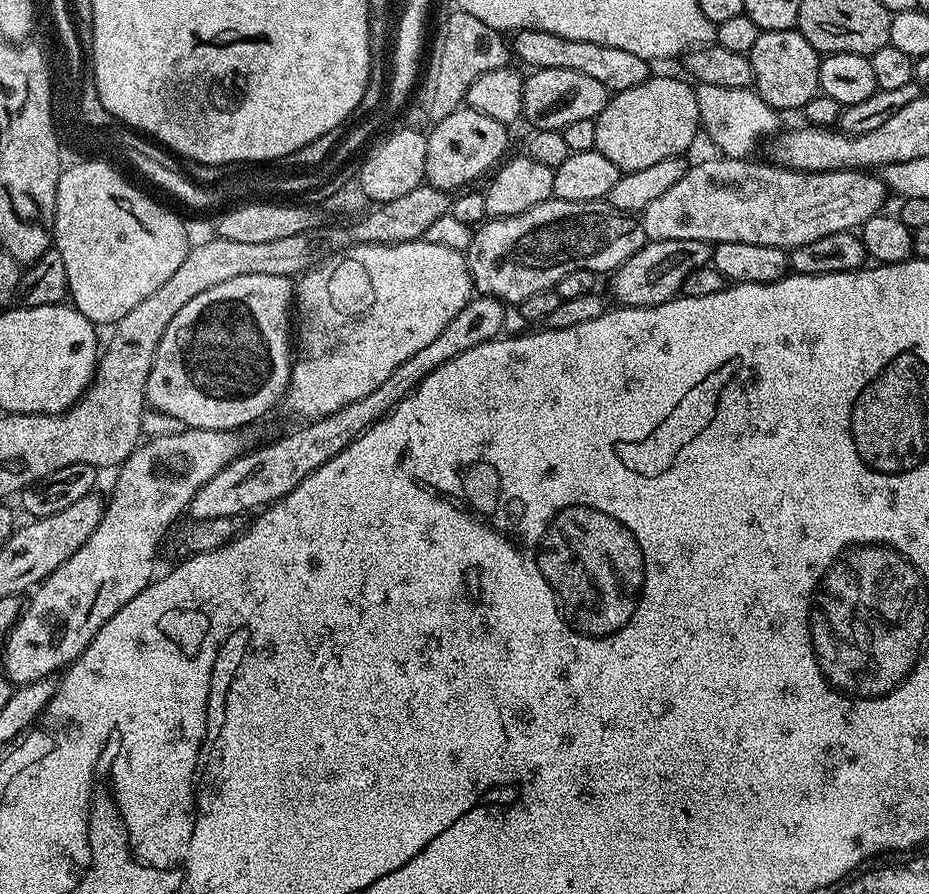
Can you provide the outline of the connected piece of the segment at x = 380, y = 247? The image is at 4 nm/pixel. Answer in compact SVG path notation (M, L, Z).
M432 238L411 240L405 244L355 244L343 254L328 256L321 264L303 273L294 284L294 336L300 339L300 345L294 348L292 373L288 379L288 388L284 391L283 407L288 407L297 416L297 421L307 422L326 418L342 410L342 406L350 406L350 402L366 398L366 394L370 394L370 390L378 390L378 386L382 386L382 382L386 382L386 378L390 378L390 374L394 374L394 370L398 370L398 366L402 366L410 354L418 354L422 346L430 346L430 342L434 342L434 338L438 338L438 334L442 334L442 330L454 322L456 315L468 305L473 295L472 275L465 253L448 244L435 244Z

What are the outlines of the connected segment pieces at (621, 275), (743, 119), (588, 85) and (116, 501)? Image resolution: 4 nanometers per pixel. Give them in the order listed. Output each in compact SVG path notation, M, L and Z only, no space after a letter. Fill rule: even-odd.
M648 240L621 268L611 273L612 296L625 308L649 308L675 300L690 270L698 270L712 259L713 245L701 240Z
M696 88L703 135L709 136L728 158L753 155L760 136L771 137L781 127L781 117L752 88ZM776 128L776 129L775 129ZM773 131L773 132L772 132ZM772 132L772 133L771 133Z
M538 68L527 73L522 90L523 119L529 120L536 130L561 131L570 122L586 122L595 120L600 111L608 104L610 93L602 82L589 78L586 74L578 74L578 70L562 70L561 68Z
M185 428L184 431L179 432L178 434L166 434L165 436L153 436L151 438L145 439L143 443L141 443L129 456L124 459L123 464L119 465L118 471L115 473L116 476L116 485L112 488L112 497L107 497L105 506L104 506L104 513L102 514L102 522L98 522L98 530L94 530L94 534L90 534L90 538L86 538L86 542L82 545L81 548L78 549L77 552L74 554L70 554L70 558L66 558L66 562L62 562L62 566L58 566L58 570L54 570L49 574L49 576L40 581L39 584L36 585L34 591L31 593L32 601L29 599L27 603L24 605L23 612L20 613L20 617L18 618L18 622L15 626L10 630L10 634L8 635L7 642L2 646L2 652L4 652L4 668L2 668L3 675L7 676L9 681L13 685L19 686L22 684L29 684L30 682L34 682L35 680L41 680L42 678L46 678L47 676L51 676L53 674L59 673L61 670L67 669L68 665L72 663L73 660L79 658L82 653L86 650L86 646L90 646L90 642L94 638L94 634L98 634L98 630L102 627L103 624L108 621L108 619L117 612L122 606L126 606L126 602L130 602L133 600L137 594L142 591L142 589L148 587L149 584L152 583L154 579L154 573L152 571L156 568L156 551L160 548L160 543L164 540L164 535L167 534L168 531L171 533L173 531L172 523L175 522L176 519L179 518L180 515L185 515L186 509L191 505L192 499L194 498L194 494L198 494L198 490L202 490L202 486L206 486L206 482L210 482L210 478L214 478L214 474L218 474L218 470L222 470L226 467L227 464L230 462L234 462L237 458L245 451L246 445L240 441L241 433L239 431L233 430L227 432L226 430L202 430L201 428Z

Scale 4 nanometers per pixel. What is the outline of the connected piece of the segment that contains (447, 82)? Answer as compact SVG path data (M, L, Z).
M452 10L444 20L444 29L432 44L432 57L427 57L418 84L420 108L428 122L450 118L450 114L457 112L467 101L468 91L470 86L474 86L474 81L489 70L505 67L509 63L508 56L510 60L510 44L501 32L474 18L474 14Z

